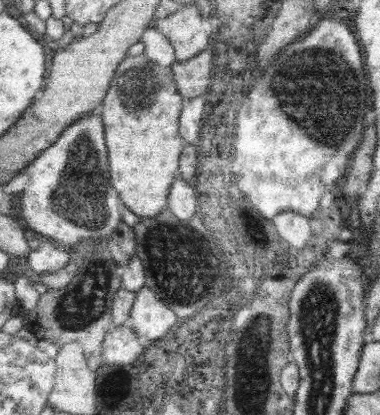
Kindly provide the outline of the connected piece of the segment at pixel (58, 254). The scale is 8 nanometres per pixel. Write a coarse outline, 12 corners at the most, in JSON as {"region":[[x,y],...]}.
{"region":[[52,240],[40,241],[27,256],[39,276],[63,269],[71,252]]}

